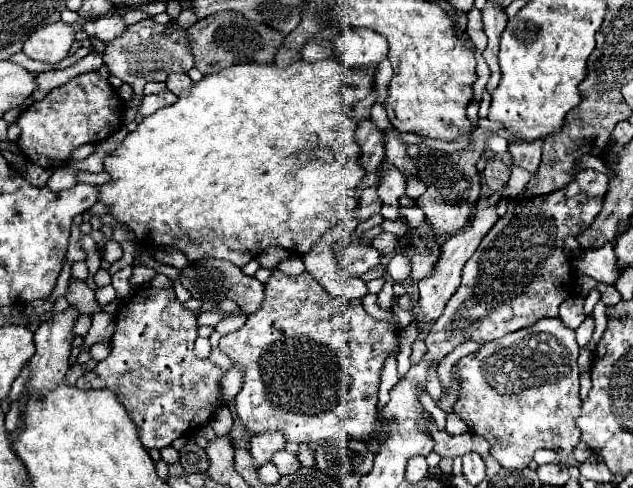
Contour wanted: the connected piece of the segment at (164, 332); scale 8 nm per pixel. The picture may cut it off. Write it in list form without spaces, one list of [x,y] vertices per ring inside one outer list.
[[[146,288],[138,298],[122,304],[108,358],[80,376],[76,386],[80,390],[106,388],[114,392],[134,420],[144,448],[160,450],[186,432],[206,424],[222,406],[222,370],[210,360],[194,356],[196,338],[196,316],[176,300],[174,290]]]

